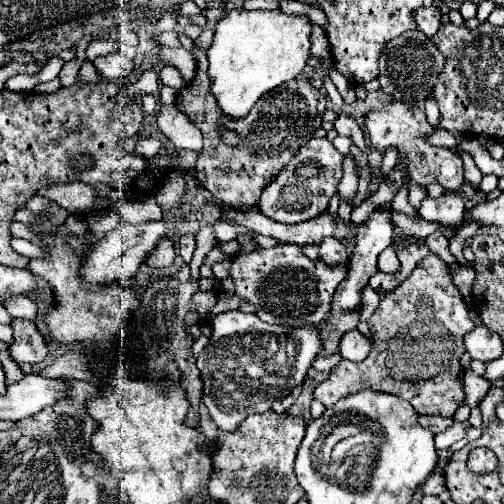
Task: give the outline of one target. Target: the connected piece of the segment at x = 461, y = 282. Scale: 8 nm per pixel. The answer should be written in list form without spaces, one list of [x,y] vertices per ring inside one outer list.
[[[460,266],[458,272],[452,272],[452,280],[462,292],[462,296],[470,296],[472,292],[472,282],[474,282],[474,268],[464,268]]]

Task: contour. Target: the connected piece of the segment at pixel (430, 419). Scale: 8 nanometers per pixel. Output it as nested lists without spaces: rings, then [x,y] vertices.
[[[420,416],[418,420],[420,420],[420,424],[422,424],[424,428],[428,428],[428,430],[434,432],[434,434],[444,432],[444,430],[450,428],[452,422],[454,422],[452,418],[442,418],[442,416]]]

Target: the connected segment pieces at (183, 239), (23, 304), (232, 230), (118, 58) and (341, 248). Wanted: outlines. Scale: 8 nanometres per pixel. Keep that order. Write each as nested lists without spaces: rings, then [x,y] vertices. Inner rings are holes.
[[[184,234],[184,236],[180,236],[178,244],[180,244],[180,246],[178,246],[178,254],[184,259],[184,272],[188,274],[190,271],[189,264],[192,260],[192,254],[194,254],[194,248],[196,248],[194,236],[192,236],[192,234]]]
[[[10,296],[4,302],[4,308],[8,310],[10,316],[18,316],[26,320],[32,320],[36,316],[36,304],[26,296]]]
[[[220,222],[220,224],[216,224],[216,226],[214,226],[214,232],[216,232],[216,238],[218,241],[228,242],[237,238],[239,228],[231,224],[227,224],[226,222]]]
[[[110,52],[104,56],[98,56],[94,60],[96,70],[108,78],[108,80],[118,80],[118,78],[126,78],[132,70],[134,70],[134,62],[128,60],[124,54],[120,52]]]
[[[328,238],[320,244],[320,256],[318,258],[324,260],[326,264],[342,264],[348,260],[346,246],[336,238]]]

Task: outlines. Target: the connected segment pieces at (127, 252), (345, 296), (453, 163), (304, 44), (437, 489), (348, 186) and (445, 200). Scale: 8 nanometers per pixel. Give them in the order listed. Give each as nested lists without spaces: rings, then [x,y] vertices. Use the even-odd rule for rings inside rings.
[[[152,220],[152,222],[142,222],[138,226],[118,226],[116,230],[112,230],[110,234],[104,236],[104,240],[98,240],[92,248],[92,252],[86,256],[84,266],[80,270],[84,282],[88,286],[96,286],[96,284],[108,284],[108,282],[116,282],[116,280],[126,280],[126,278],[134,278],[136,270],[140,268],[140,264],[146,262],[146,256],[150,250],[156,248],[158,240],[164,236],[168,228],[168,222],[162,220]]]
[[[382,210],[382,212],[374,212],[370,214],[370,218],[358,228],[356,234],[356,246],[354,252],[350,256],[350,272],[344,278],[344,282],[340,284],[340,288],[336,288],[336,294],[332,298],[332,308],[330,308],[330,316],[324,320],[328,326],[328,332],[324,332],[324,352],[320,352],[320,356],[332,356],[338,354],[340,348],[340,336],[354,330],[360,322],[360,312],[352,312],[352,308],[360,308],[362,304],[362,290],[368,286],[368,280],[378,272],[378,254],[388,248],[392,244],[392,228],[390,228],[390,210]]]
[[[384,100],[380,110],[372,110],[364,116],[364,126],[368,132],[370,144],[386,152],[386,148],[394,146],[398,150],[398,160],[406,164],[404,168],[404,184],[418,184],[418,186],[430,186],[440,184],[444,190],[458,190],[464,182],[464,168],[460,156],[450,148],[438,148],[428,142],[434,128],[426,120],[424,108],[416,104],[396,104],[396,100]]]
[[[232,8],[218,24],[212,46],[208,48],[208,76],[212,94],[222,112],[230,116],[246,116],[256,100],[272,88],[294,80],[302,74],[312,58],[310,54],[312,20],[300,14],[276,10]]]
[[[434,472],[434,474],[430,474],[430,478],[424,482],[422,492],[424,492],[424,494],[440,494],[444,488],[446,488],[446,484],[444,484],[444,476]]]
[[[344,156],[344,164],[342,164],[342,170],[344,170],[344,176],[338,184],[338,194],[342,198],[348,198],[352,200],[354,194],[356,194],[356,188],[358,188],[358,172],[354,168],[354,160],[350,156]]]
[[[444,192],[438,198],[426,196],[420,204],[418,214],[426,220],[438,220],[444,226],[454,226],[462,220],[464,210],[466,210],[466,206],[458,192]]]

